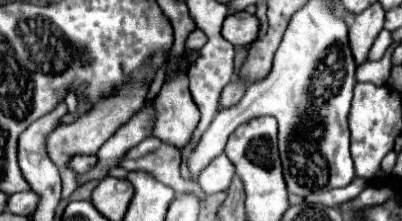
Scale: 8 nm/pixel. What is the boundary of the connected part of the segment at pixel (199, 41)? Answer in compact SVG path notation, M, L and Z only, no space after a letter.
M192 30L186 38L186 50L194 50L194 48L202 48L206 44L206 36L202 30Z

